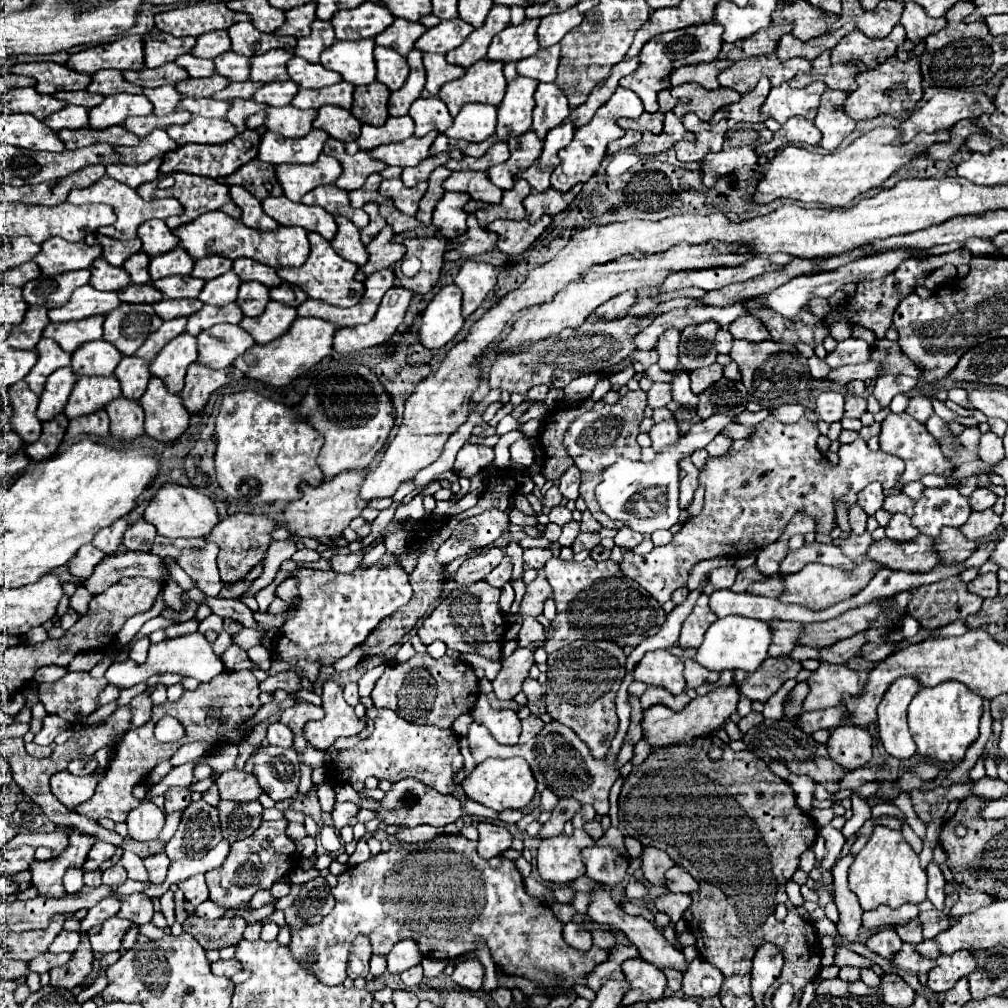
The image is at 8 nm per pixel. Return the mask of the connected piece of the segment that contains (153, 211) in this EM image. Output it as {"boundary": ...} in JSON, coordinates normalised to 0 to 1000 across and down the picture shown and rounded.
{"boundary":[[[103,174],[95,184],[89,184],[85,188],[73,188],[67,193],[67,199],[69,201],[109,201],[109,205],[113,205],[113,211],[117,215],[115,223],[99,225],[97,231],[101,231],[105,235],[111,235],[111,237],[119,237],[119,239],[133,237],[137,225],[143,219],[149,219],[149,217],[167,217],[169,213],[179,213],[181,211],[181,203],[175,197],[151,197],[151,199],[143,199],[133,188],[129,188],[127,184],[121,184],[121,182],[113,180],[113,178],[109,178],[107,174]]]}

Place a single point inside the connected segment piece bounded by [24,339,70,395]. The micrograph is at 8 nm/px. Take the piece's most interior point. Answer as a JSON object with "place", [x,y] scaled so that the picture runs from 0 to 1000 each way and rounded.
{"place":[50,354]}

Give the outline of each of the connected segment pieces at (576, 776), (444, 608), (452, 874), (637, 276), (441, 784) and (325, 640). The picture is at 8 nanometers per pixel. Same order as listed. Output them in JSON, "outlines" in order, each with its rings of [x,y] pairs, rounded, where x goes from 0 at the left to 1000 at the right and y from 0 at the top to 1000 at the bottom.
{"outlines":[[[[468,715],[466,723],[464,723],[464,733],[466,733],[466,747],[468,747],[472,759],[482,755],[484,751],[490,751],[490,753],[520,751],[524,755],[532,775],[540,777],[554,791],[569,791],[575,797],[585,797],[593,809],[603,807],[603,787],[615,769],[611,767],[609,759],[601,759],[601,753],[589,753],[585,749],[583,741],[579,739],[579,735],[575,735],[573,729],[567,727],[567,723],[563,723],[562,719],[548,715],[548,717],[540,719],[540,723],[524,737],[506,741],[506,739],[492,737],[490,731],[484,727],[484,723],[480,723],[480,719],[476,719],[474,715]]],[[[482,576],[468,578],[464,582],[452,582],[415,622],[415,632],[427,640],[431,636],[440,636],[446,644],[456,648],[472,648],[482,654],[498,654],[496,640],[504,624],[502,610],[494,604],[496,584],[486,582]]],[[[435,828],[429,834],[417,836],[389,836],[385,846],[377,846],[359,858],[345,860],[335,870],[335,878],[329,882],[329,888],[333,892],[331,904],[321,910],[317,918],[304,918],[296,924],[290,924],[290,934],[286,938],[294,953],[304,953],[306,943],[312,943],[313,951],[308,961],[321,977],[339,977],[343,971],[345,941],[353,928],[367,930],[371,939],[369,943],[373,947],[385,947],[397,932],[411,932],[421,949],[427,951],[450,951],[462,947],[472,941],[474,934],[478,934],[484,939],[490,957],[500,967],[526,971],[546,989],[554,983],[581,977],[581,969],[589,963],[589,959],[603,951],[603,943],[595,939],[571,943],[562,938],[558,932],[558,916],[552,912],[546,900],[522,886],[518,868],[510,854],[502,850],[476,852],[472,846],[472,834],[464,834],[458,828]]],[[[706,239],[706,241],[698,241],[698,243],[675,241],[675,243],[665,245],[659,251],[641,253],[637,257],[627,257],[626,254],[619,253],[611,259],[591,263],[585,267],[583,273],[577,275],[577,279],[567,279],[556,291],[552,291],[552,295],[546,301],[528,305],[520,314],[516,314],[510,320],[506,332],[496,340],[496,346],[510,346],[510,344],[516,344],[518,340],[536,338],[546,332],[554,332],[562,324],[571,326],[589,311],[589,307],[593,303],[601,301],[603,297],[607,297],[619,289],[625,289],[625,287],[629,287],[629,289],[641,287],[641,285],[653,287],[655,279],[659,279],[659,275],[663,275],[663,271],[683,269],[683,267],[704,267],[704,265],[730,265],[730,263],[738,263],[738,259],[742,259],[742,255],[746,255],[746,251],[730,251],[730,243],[718,243],[718,241]]],[[[365,703],[363,711],[369,711],[371,715],[371,725],[367,727],[365,733],[357,735],[353,741],[337,745],[335,749],[335,775],[349,779],[353,785],[361,781],[361,775],[365,771],[373,773],[385,773],[385,775],[395,775],[401,771],[415,773],[423,777],[425,781],[433,783],[438,789],[448,789],[450,777],[448,769],[458,763],[458,747],[454,743],[454,729],[450,723],[437,723],[431,719],[411,719],[405,717],[403,713],[395,711],[389,703]]],[[[397,561],[383,564],[355,563],[349,568],[333,566],[312,566],[300,564],[292,570],[296,574],[296,602],[292,612],[280,620],[278,638],[272,644],[276,656],[288,658],[292,666],[306,672],[310,678],[315,674],[319,660],[329,660],[333,654],[345,650],[357,640],[367,626],[395,602],[403,600],[409,592],[405,570]]]]}

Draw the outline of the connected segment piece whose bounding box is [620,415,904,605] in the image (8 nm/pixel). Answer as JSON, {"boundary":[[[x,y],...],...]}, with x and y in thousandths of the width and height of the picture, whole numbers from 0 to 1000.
{"boundary":[[[762,412],[760,418],[750,422],[750,430],[742,436],[728,438],[726,445],[722,451],[716,453],[702,453],[700,465],[694,467],[694,481],[700,485],[700,497],[698,505],[692,513],[683,515],[681,521],[669,531],[667,539],[659,543],[649,543],[647,549],[643,551],[631,551],[631,549],[621,549],[619,557],[615,559],[615,564],[619,566],[621,572],[629,574],[635,578],[651,596],[661,598],[667,594],[667,588],[671,584],[681,582],[683,570],[687,563],[694,557],[708,555],[708,553],[738,553],[742,549],[754,547],[758,541],[764,541],[774,535],[780,519],[784,513],[790,509],[800,509],[810,515],[810,527],[812,529],[823,529],[829,523],[829,499],[839,499],[843,505],[849,499],[849,491],[853,485],[857,485],[865,477],[873,477],[877,485],[883,485],[889,481],[889,475],[897,467],[897,457],[891,453],[885,453],[877,447],[863,447],[863,449],[849,449],[847,463],[843,465],[837,459],[825,461],[819,451],[815,451],[810,443],[810,436],[813,434],[812,426],[796,414],[788,422],[778,422],[770,418],[768,412]]]}

